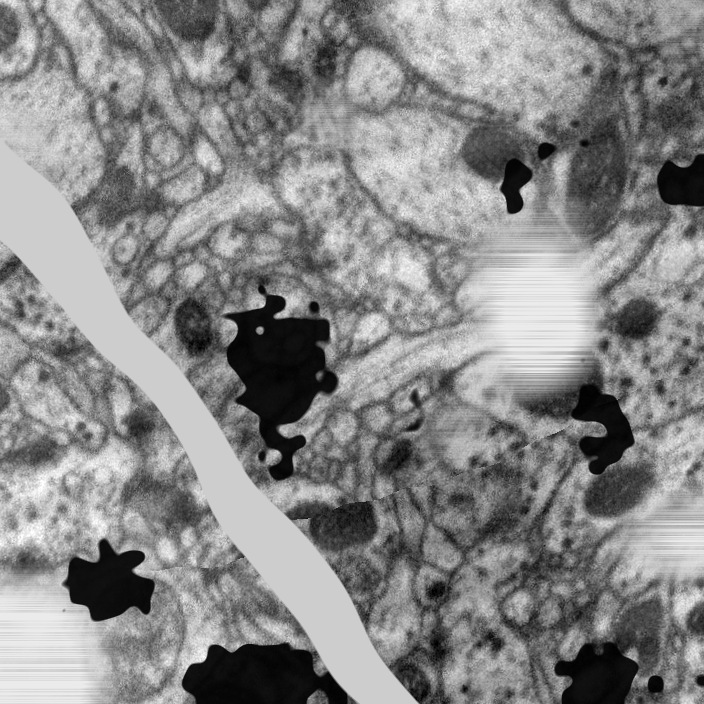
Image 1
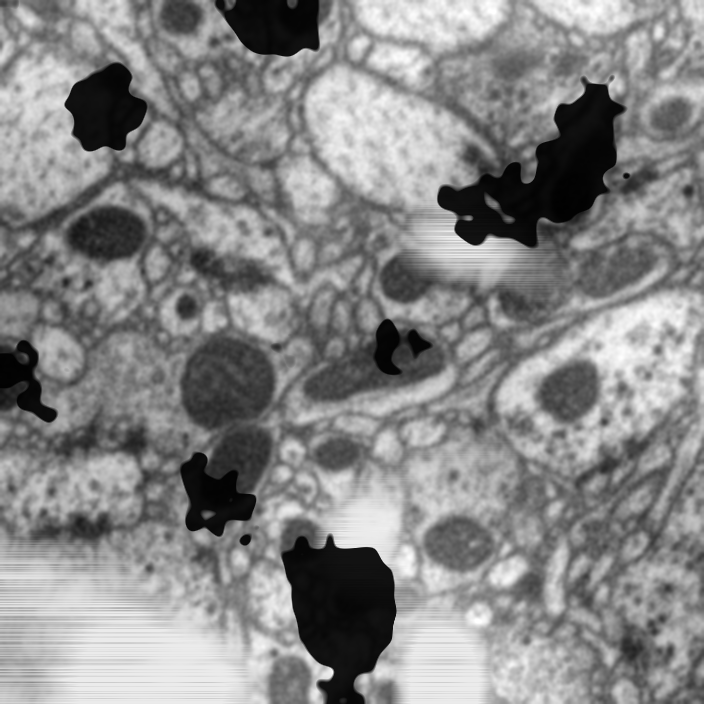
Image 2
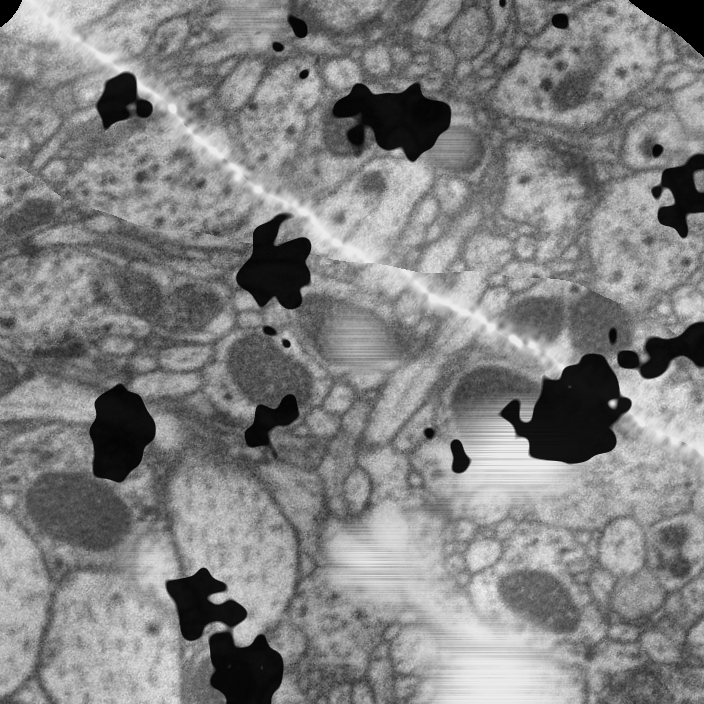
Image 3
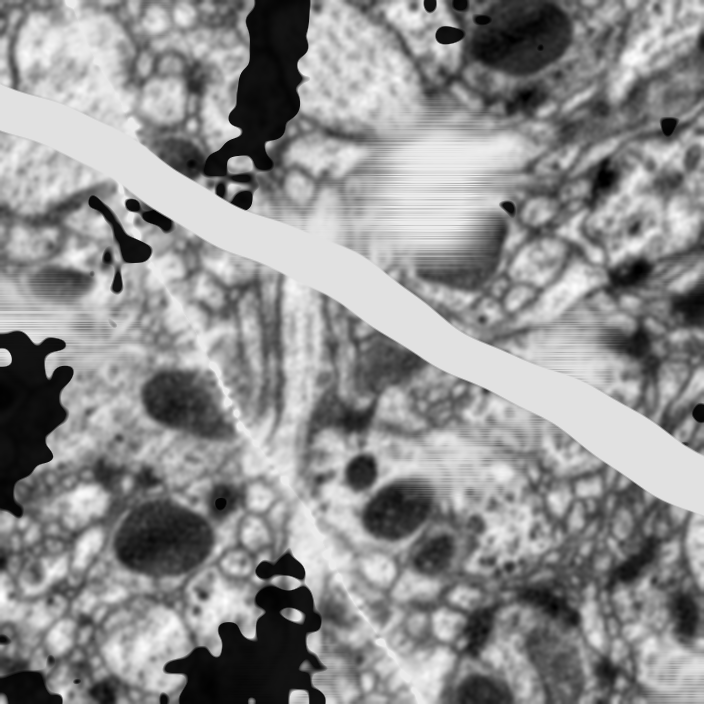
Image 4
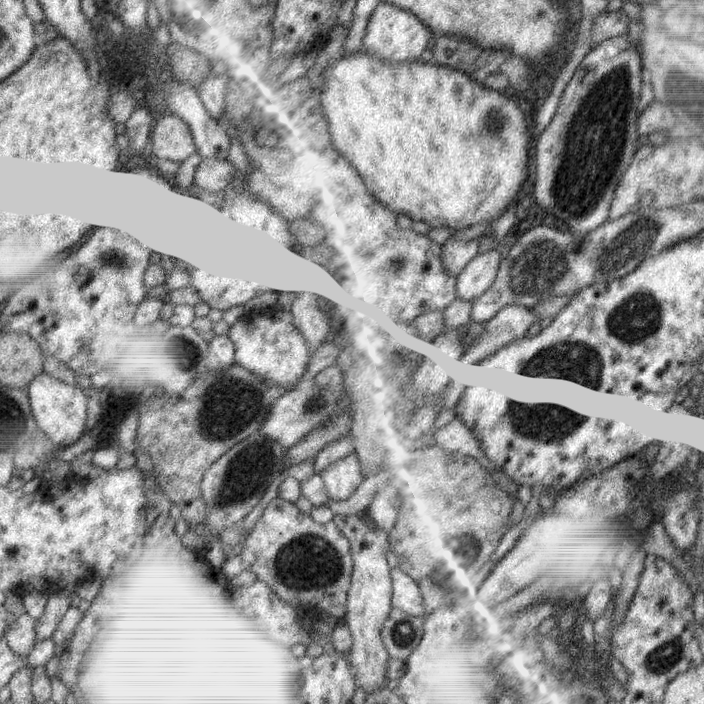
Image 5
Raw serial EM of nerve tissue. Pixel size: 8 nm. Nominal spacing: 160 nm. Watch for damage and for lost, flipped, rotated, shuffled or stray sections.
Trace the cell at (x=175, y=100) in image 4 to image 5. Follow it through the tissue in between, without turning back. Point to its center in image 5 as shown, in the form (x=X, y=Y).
(x=172, y=139)

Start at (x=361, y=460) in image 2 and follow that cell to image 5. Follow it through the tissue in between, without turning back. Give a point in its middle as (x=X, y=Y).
(x=344, y=478)

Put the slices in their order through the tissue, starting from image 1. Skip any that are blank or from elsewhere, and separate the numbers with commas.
1, 5, 2, 3, 4

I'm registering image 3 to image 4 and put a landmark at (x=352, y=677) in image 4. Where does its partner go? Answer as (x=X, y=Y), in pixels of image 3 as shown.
(x=485, y=94)

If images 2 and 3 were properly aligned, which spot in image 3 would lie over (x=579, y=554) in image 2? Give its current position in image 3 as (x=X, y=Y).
(x=252, y=46)

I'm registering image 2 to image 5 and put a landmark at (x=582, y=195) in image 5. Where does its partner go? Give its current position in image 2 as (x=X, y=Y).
(x=581, y=219)

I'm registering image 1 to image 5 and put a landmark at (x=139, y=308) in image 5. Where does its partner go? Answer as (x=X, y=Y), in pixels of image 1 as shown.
(x=151, y=257)

